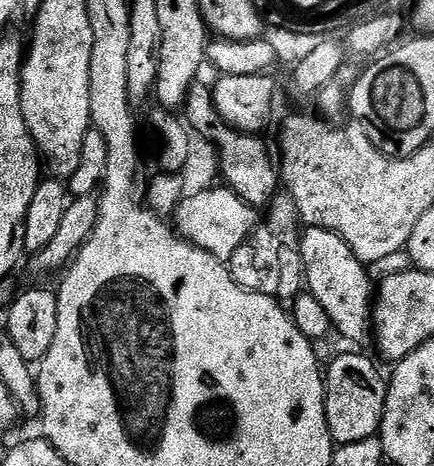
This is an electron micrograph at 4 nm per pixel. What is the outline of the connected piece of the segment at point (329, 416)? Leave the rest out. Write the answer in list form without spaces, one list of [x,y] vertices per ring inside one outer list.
[[[340,354],[333,360],[329,366],[326,366],[326,377],[324,378],[324,411],[326,412],[326,424],[328,431],[336,446],[345,446],[346,444],[358,444],[358,440],[366,440],[367,438],[377,437],[380,433],[380,425],[382,424],[382,412],[386,408],[386,392],[388,384],[385,375],[380,375],[380,370],[367,358],[364,354]]]

